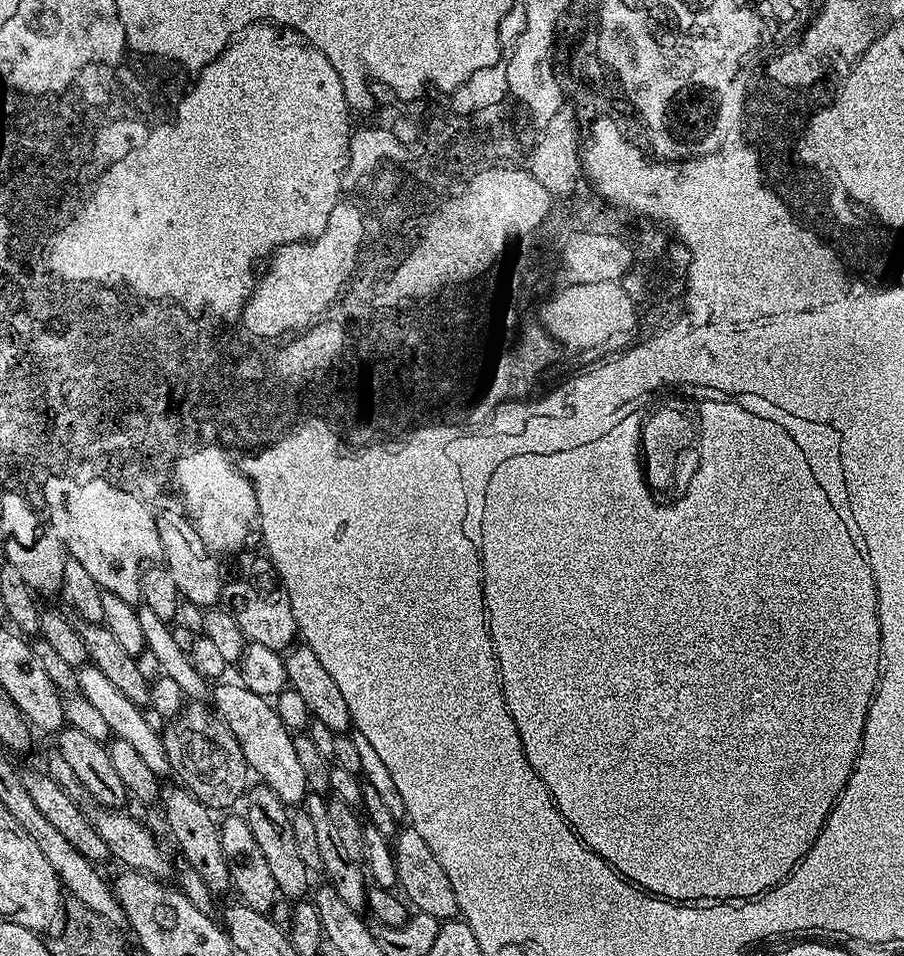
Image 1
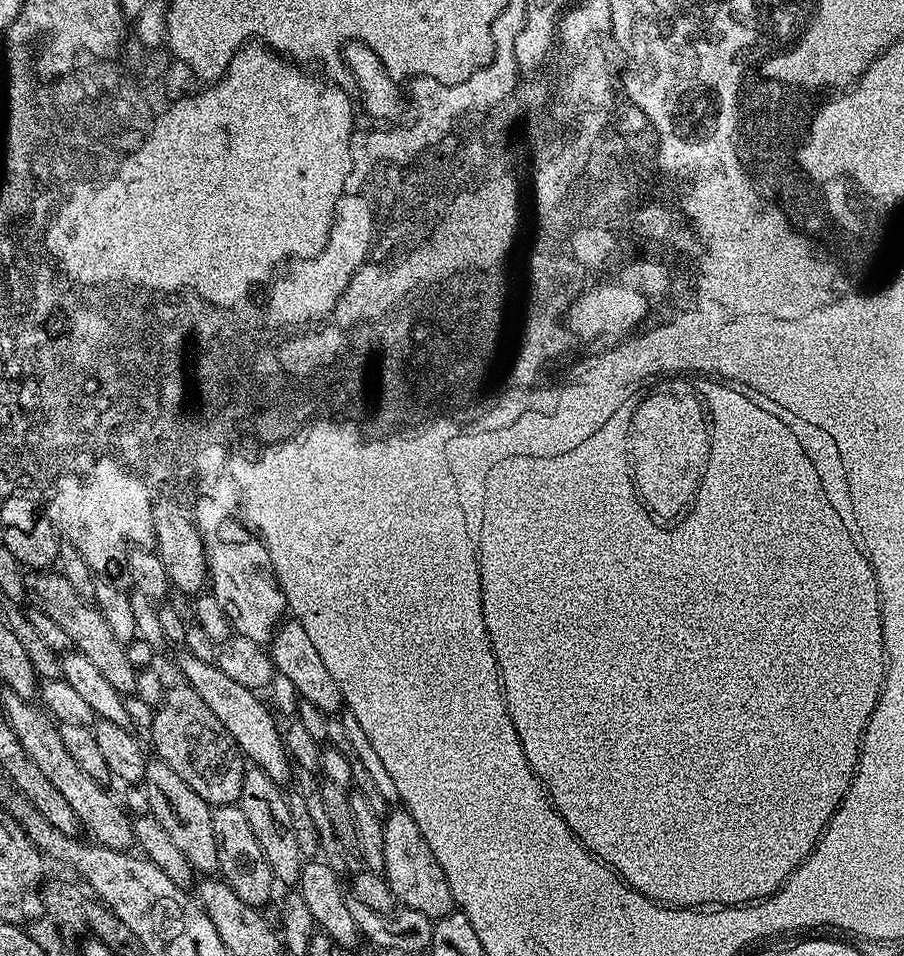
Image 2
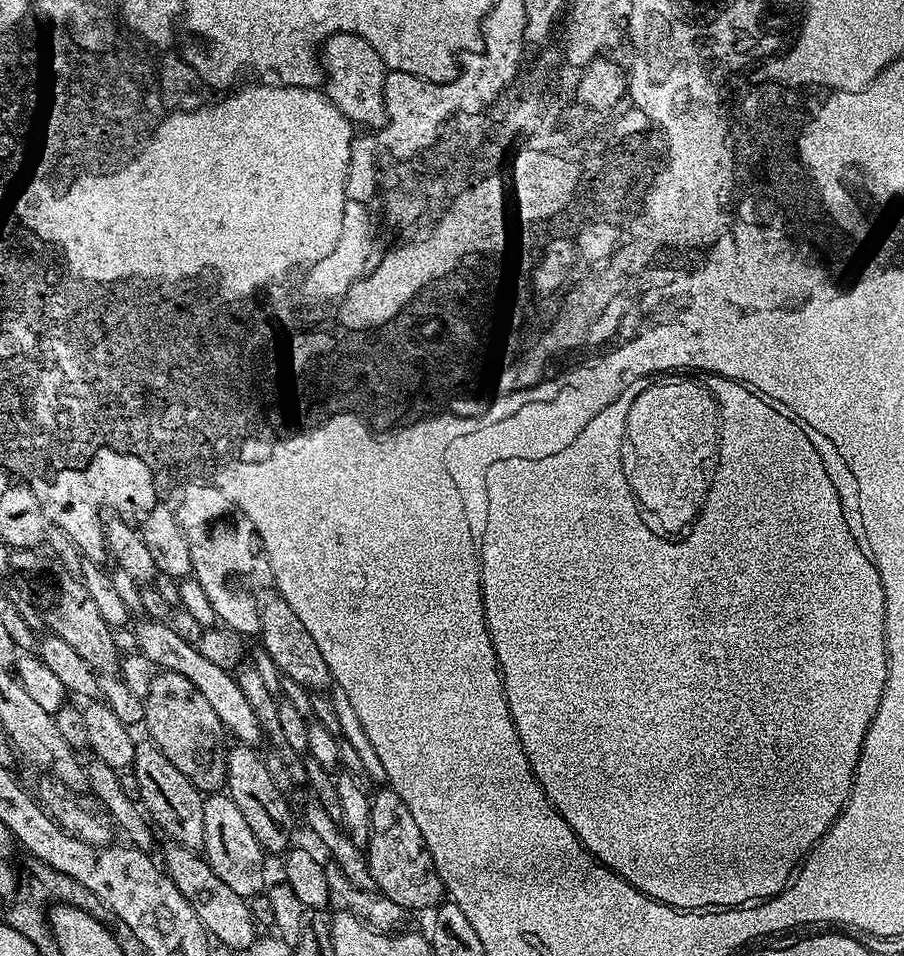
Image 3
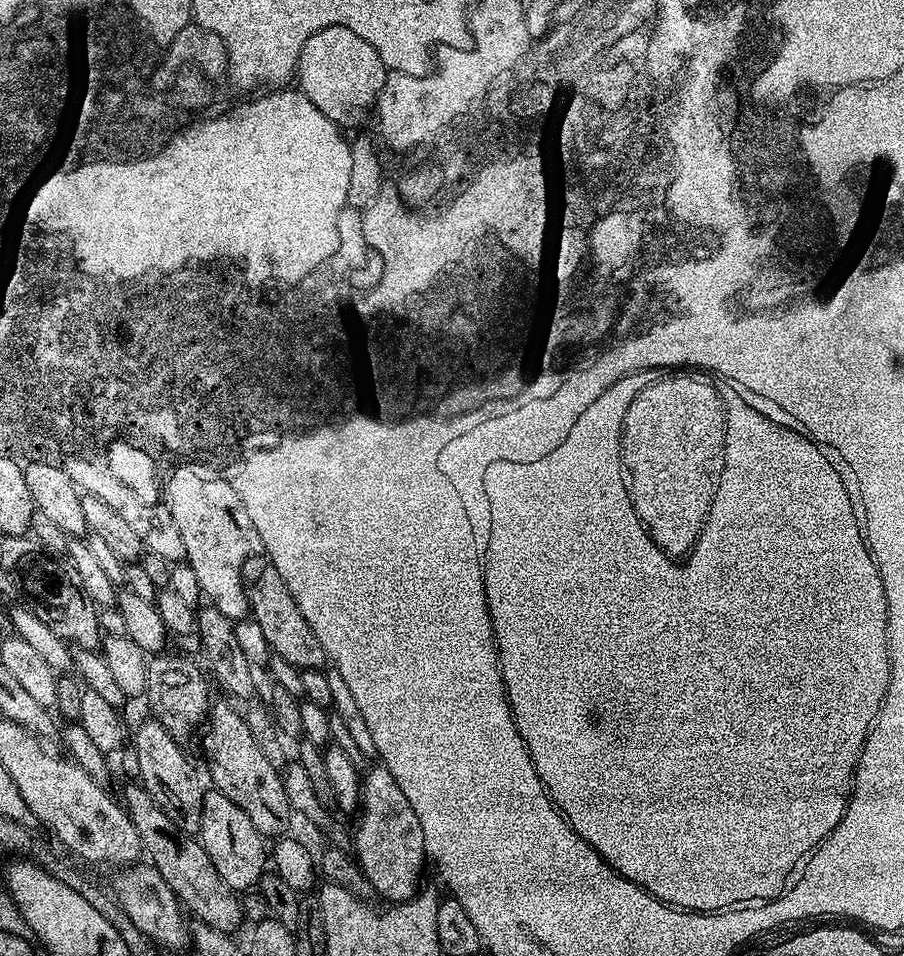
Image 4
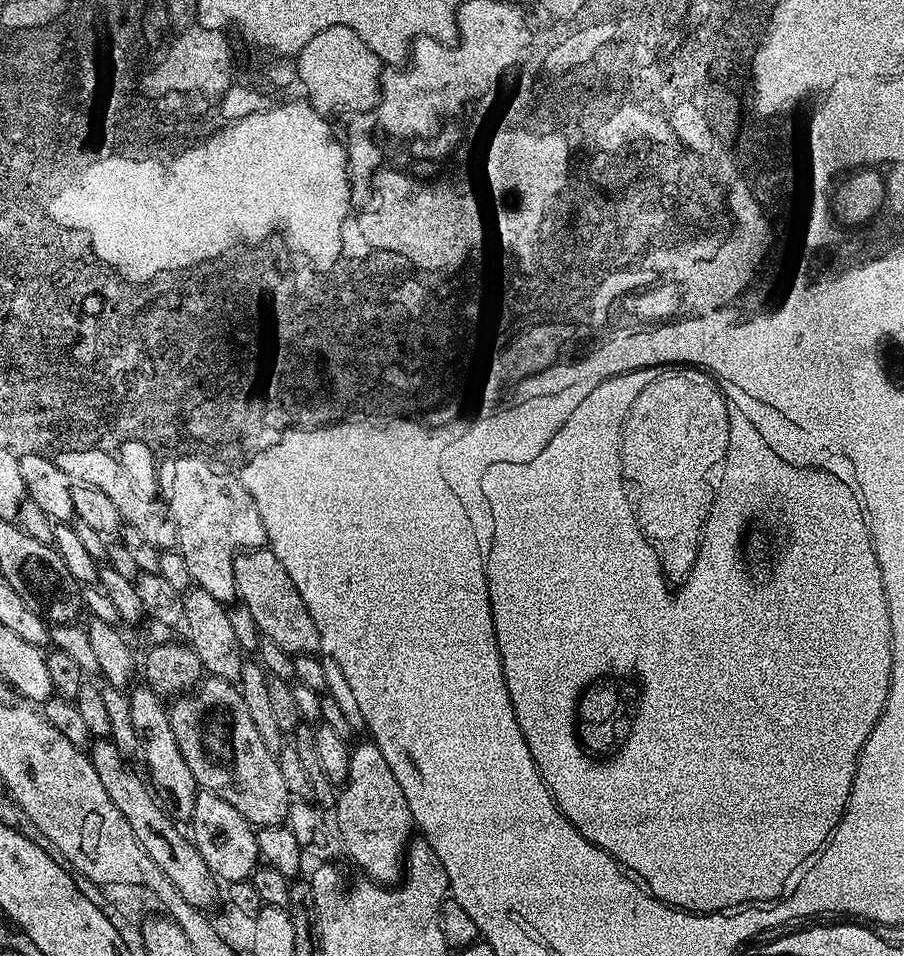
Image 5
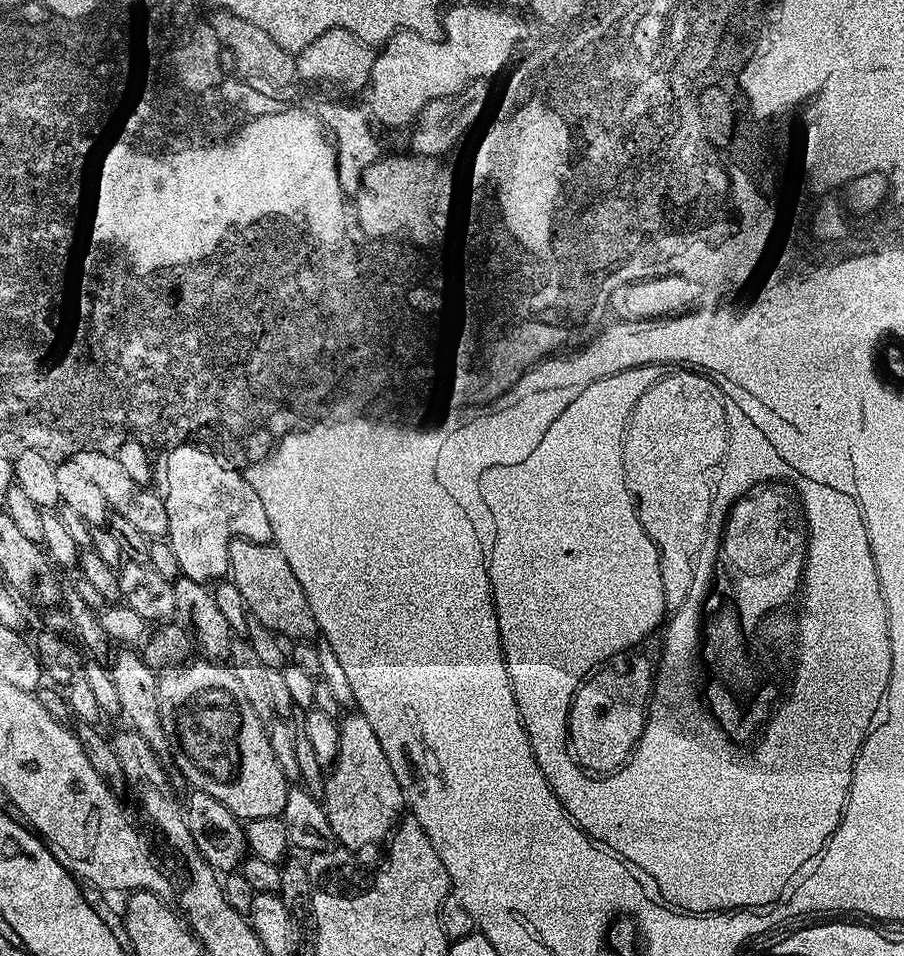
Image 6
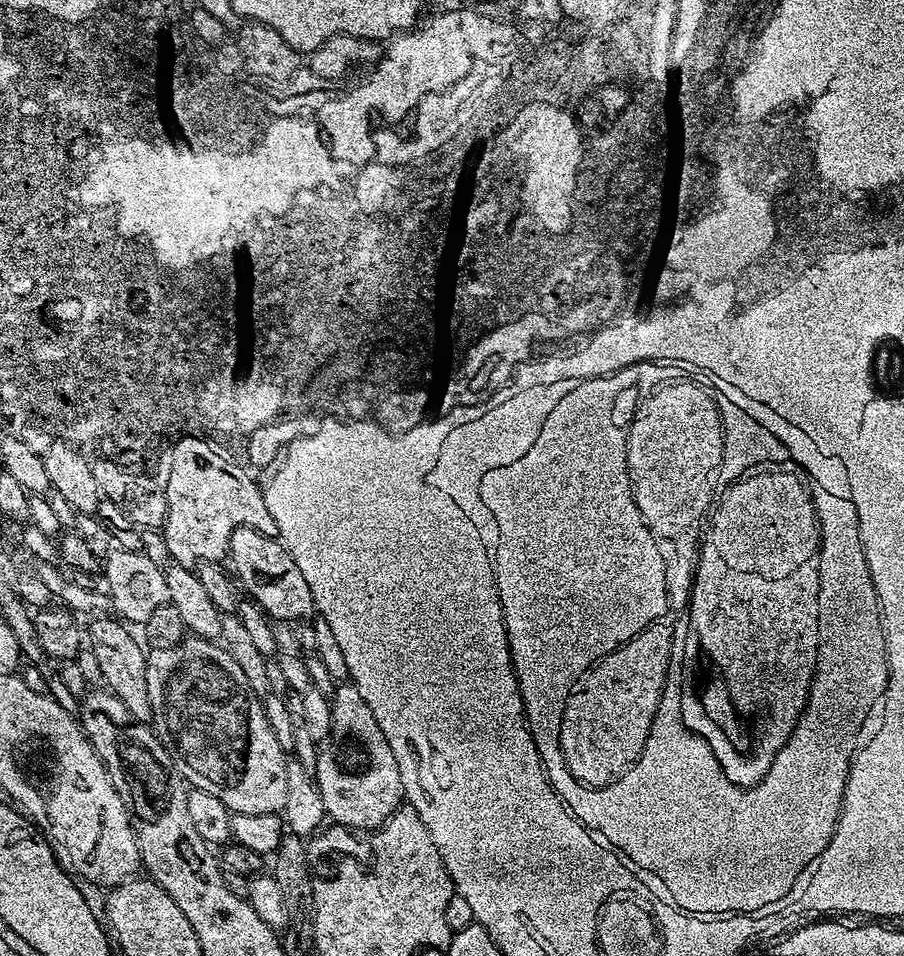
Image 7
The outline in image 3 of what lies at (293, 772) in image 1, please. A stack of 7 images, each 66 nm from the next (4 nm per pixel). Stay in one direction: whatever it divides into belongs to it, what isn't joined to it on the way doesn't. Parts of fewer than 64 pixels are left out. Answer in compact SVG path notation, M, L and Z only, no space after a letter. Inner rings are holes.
M149 618L142 620L134 628L138 650L144 656L150 658L159 669L180 673L185 678L188 678L190 682L193 682L194 686L202 692L206 701L210 703L225 729L231 735L233 733L239 739L237 740L239 743L246 746L257 745L257 741L263 737L263 728L258 722L253 707L250 706L250 702L247 701L241 687L238 686L235 677L227 669L207 660L197 645L186 642L169 623Z

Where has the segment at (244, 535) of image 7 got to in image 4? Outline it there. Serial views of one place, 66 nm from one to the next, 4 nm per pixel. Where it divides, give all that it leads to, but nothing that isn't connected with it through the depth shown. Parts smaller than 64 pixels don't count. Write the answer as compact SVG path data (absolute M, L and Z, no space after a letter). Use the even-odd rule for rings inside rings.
M265 567L259 573L256 585L250 588L250 616L256 620L266 636L271 651L277 656L286 658L290 666L301 670L306 668L323 669L328 664L326 650L322 650L322 642L318 642L318 634L310 630L310 622L302 618L302 610L298 610L298 602L294 602L294 594L286 590L286 582L277 574L276 569Z

